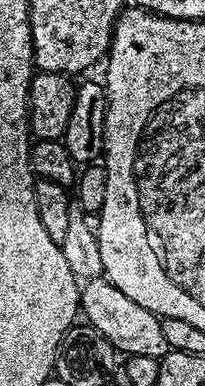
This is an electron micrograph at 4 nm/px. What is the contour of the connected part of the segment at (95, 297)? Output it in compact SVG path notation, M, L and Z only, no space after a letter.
M104 277L83 282L80 290L80 313L83 320L93 325L102 335L106 335L106 339L110 339L110 343L121 354L130 357L150 355L159 359L169 352L166 338L162 335L160 318L146 311L146 307L138 307L134 299L122 295L122 291L118 291L118 287L111 285Z

